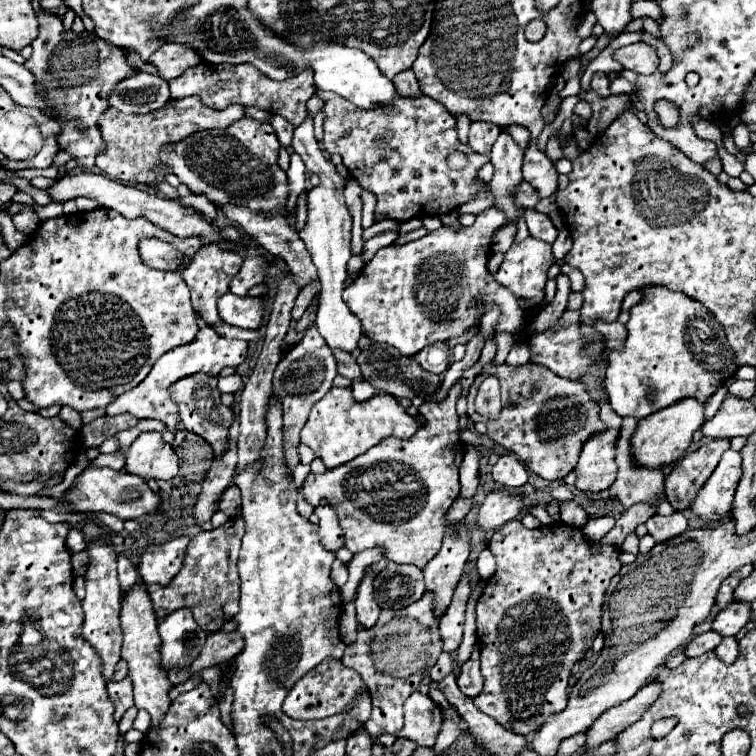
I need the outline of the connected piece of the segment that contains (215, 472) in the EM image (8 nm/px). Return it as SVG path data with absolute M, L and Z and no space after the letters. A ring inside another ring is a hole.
M230 436L230 448L228 452L212 462L212 468L208 476L202 482L202 490L198 494L198 502L194 506L194 522L200 526L200 530L212 530L212 514L218 510L216 502L220 500L220 494L228 484L232 482L232 474L236 468L236 436Z

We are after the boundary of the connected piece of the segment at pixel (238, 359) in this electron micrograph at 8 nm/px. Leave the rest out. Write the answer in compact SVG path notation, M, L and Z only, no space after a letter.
M202 328L196 336L196 340L192 344L186 346L178 346L168 350L158 362L156 368L152 368L152 372L146 376L144 382L140 382L136 388L120 394L116 400L112 400L112 404L106 408L106 414L110 416L118 416L118 414L132 414L136 418L154 418L164 422L164 426L174 434L178 430L178 422L180 422L180 414L178 414L178 406L176 402L170 398L170 386L186 376L204 372L208 376L218 376L222 368L232 366L238 368L248 352L248 344L244 340L226 340L222 336L218 336L212 328Z

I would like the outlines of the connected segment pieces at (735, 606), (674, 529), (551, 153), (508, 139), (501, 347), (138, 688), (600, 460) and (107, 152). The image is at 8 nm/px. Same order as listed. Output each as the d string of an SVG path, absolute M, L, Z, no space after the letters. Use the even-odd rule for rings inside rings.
M732 602L724 610L720 610L712 622L712 630L720 636L736 636L750 620L748 604Z
M674 512L672 516L652 516L646 522L646 528L648 528L650 536L656 538L658 544L662 544L662 542L668 542L670 538L684 534L688 524L686 524L686 518L682 512Z
M550 136L550 140L548 140L548 148L546 148L546 156L554 162L558 162L558 160L562 160L564 158L564 154L562 154L562 150L560 150L560 144L558 144L558 140L556 140L556 136Z
M504 130L492 152L492 166L494 166L494 178L490 182L492 194L496 196L496 208L500 208L508 216L508 224L516 224L518 208L512 202L512 192L516 184L522 180L522 158L524 158L524 148L520 148L512 136Z
M498 332L498 334L494 334L494 340L498 342L498 354L496 354L496 358L492 360L492 364L494 364L494 366L500 366L500 364L504 364L506 356L508 356L512 344L514 344L514 336L508 334L508 332Z
M132 586L132 590L128 590L124 594L122 600L122 610L124 616L120 616L122 620L122 632L124 632L124 646L122 646L122 658L128 662L128 676L134 682L134 702L136 708L144 708L150 712L152 716L152 726L160 724L160 720L164 718L164 712L170 706L170 698L168 698L168 690L170 690L170 682L168 676L164 672L160 672L158 668L158 622L152 610L152 602L148 600L146 588L144 586Z
M582 376L580 380L584 380L588 384L588 390L592 392L592 396L596 396L596 400L600 400L600 418L604 420L604 424L608 426L608 430L600 436L592 436L592 440L588 440L588 444L584 444L582 448L582 454L580 454L580 460L578 460L578 466L576 466L576 488L580 492L600 492L600 490L606 490L612 486L612 482L616 480L616 472L618 472L618 466L616 466L616 440L618 440L618 432L622 428L622 418L616 416L616 412L612 412L606 396L604 396L604 386L594 378L594 376Z
M198 96L182 98L182 100L170 100L164 108L148 114L122 114L116 108L108 108L100 120L100 132L104 138L104 152L98 154L96 166L114 180L132 182L132 184L156 184L164 180L164 174L168 174L168 168L160 164L160 148L170 142L180 142L186 136L210 130L210 128L226 128L228 124L240 120L244 116L244 106L232 104L224 110L212 110L202 104Z

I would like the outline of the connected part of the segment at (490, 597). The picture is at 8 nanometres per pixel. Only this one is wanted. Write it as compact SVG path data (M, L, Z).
M512 520L492 534L488 544L496 556L496 574L486 582L484 594L476 604L478 642L482 648L482 676L484 692L474 698L480 712L490 714L498 724L516 734L532 734L548 720L548 716L562 712L568 702L566 686L570 672L584 652L592 648L592 640L600 632L602 604L610 580L620 572L620 548L596 546L586 540L580 528L564 522L528 530L520 520Z

